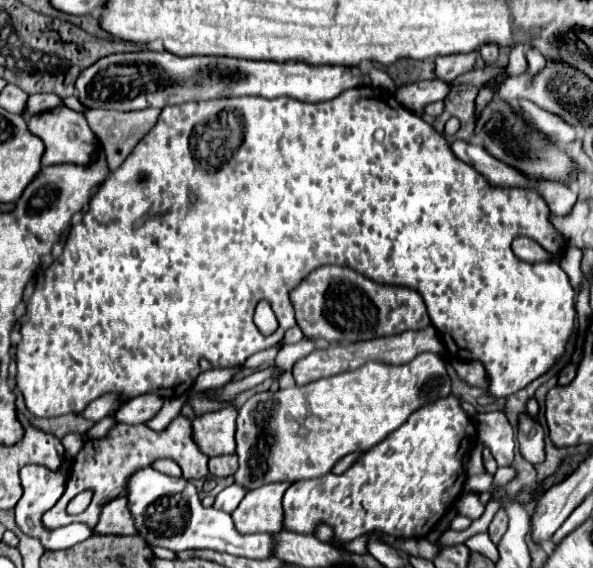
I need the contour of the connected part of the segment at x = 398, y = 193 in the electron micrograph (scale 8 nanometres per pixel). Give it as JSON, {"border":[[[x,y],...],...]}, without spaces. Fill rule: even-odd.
{"border":[[[356,87],[324,103],[302,103],[290,97],[264,99],[246,95],[164,107],[156,127],[144,135],[144,139],[132,149],[132,155],[128,155],[128,159],[108,175],[98,193],[90,199],[90,207],[82,223],[72,225],[62,255],[48,269],[38,273],[34,293],[26,305],[26,321],[20,323],[22,339],[16,345],[16,385],[24,395],[28,411],[36,417],[82,413],[90,401],[106,393],[120,395],[124,403],[144,393],[156,393],[166,399],[180,397],[192,389],[194,379],[202,373],[202,359],[206,359],[210,367],[232,367],[244,363],[256,351],[264,351],[280,343],[284,333],[296,325],[294,307],[290,301],[292,287],[298,287],[298,283],[318,267],[340,265],[358,271],[376,283],[410,287],[418,291],[448,355],[462,361],[484,361],[484,367],[490,375],[492,395],[508,397],[554,365],[554,361],[564,353],[564,345],[574,327],[574,293],[564,269],[558,263],[524,263],[516,259],[510,249],[514,237],[528,235],[544,249],[560,253],[566,247],[566,241],[550,225],[548,215],[550,209],[544,205],[544,199],[532,189],[512,187],[510,195],[510,189],[488,187],[484,177],[480,177],[470,165],[462,163],[452,153],[450,145],[440,133],[436,133],[424,119],[402,107],[386,89]],[[264,297],[276,297],[274,313],[280,323],[278,329],[268,337],[264,337],[252,321],[254,309]]]}

